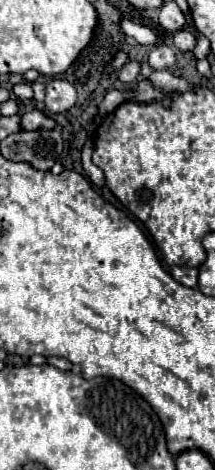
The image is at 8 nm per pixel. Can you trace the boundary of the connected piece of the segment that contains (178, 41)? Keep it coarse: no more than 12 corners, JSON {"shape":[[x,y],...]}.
{"shape":[[187,30],[173,34],[173,44],[181,52],[195,46],[195,36]]}

